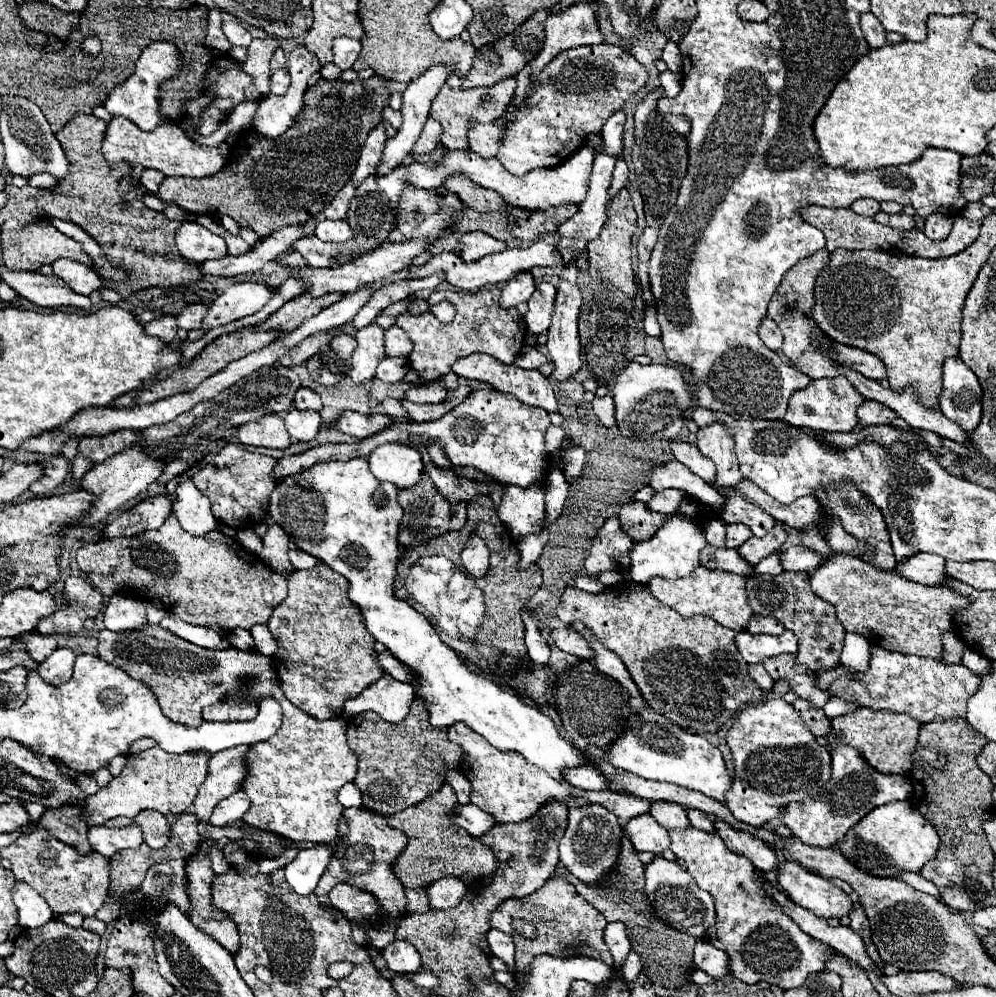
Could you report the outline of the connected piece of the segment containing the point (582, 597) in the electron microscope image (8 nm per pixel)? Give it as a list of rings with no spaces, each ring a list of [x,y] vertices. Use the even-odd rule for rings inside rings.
[[[622,579],[618,581],[618,585],[606,587],[602,593],[588,593],[578,587],[566,587],[556,607],[556,615],[564,623],[586,623],[598,637],[598,641],[622,659],[622,663],[632,675],[632,681],[638,683],[638,691],[648,703],[648,707],[682,729],[692,729],[696,733],[716,733],[726,727],[742,707],[760,703],[764,695],[770,693],[760,689],[750,679],[748,665],[734,645],[736,631],[726,629],[704,615],[682,617],[668,605],[662,605],[650,593],[648,585],[638,585]]]

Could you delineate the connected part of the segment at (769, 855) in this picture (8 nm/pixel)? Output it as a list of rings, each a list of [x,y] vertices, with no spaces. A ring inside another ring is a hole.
[[[714,819],[714,827],[716,827],[716,833],[722,837],[722,841],[730,849],[734,849],[734,853],[740,853],[746,859],[750,859],[756,869],[772,871],[778,867],[774,851],[762,839],[754,837],[752,833],[734,829],[734,827],[726,825],[724,821],[718,821],[718,819]]]

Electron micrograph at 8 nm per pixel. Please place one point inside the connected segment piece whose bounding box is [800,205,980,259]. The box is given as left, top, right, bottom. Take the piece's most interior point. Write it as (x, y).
(843, 228)

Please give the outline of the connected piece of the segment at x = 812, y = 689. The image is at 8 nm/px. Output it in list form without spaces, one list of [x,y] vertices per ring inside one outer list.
[[[798,673],[798,675],[794,675],[792,679],[788,679],[788,685],[790,685],[790,691],[794,691],[798,697],[802,697],[802,699],[806,699],[806,701],[812,701],[814,707],[820,707],[820,709],[822,709],[822,707],[826,705],[826,701],[830,699],[828,693],[820,691],[820,689],[814,685],[812,673],[810,673],[810,675],[808,675],[808,673]]]

